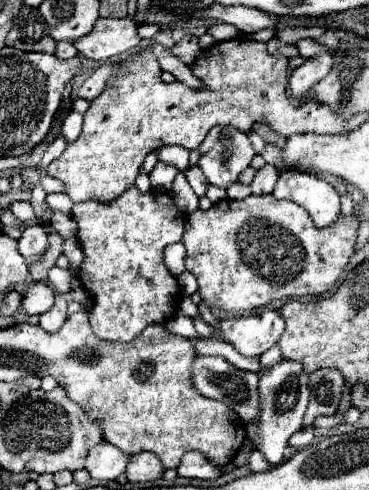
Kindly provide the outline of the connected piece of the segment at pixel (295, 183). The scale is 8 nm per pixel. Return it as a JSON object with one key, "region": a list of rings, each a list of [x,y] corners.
{"region":[[[282,172],[274,188],[274,198],[286,198],[300,204],[316,228],[330,226],[340,216],[340,194],[338,190],[312,174],[304,172]]]}

